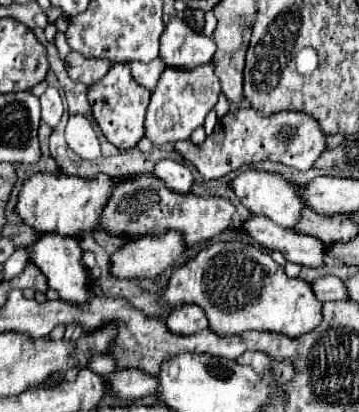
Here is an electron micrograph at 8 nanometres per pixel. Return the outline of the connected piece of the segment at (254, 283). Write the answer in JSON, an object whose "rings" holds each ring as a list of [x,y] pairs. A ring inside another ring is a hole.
{"rings":[[[244,242],[208,244],[204,250],[198,252],[198,256],[190,258],[186,264],[172,270],[166,290],[158,292],[158,302],[166,302],[168,306],[198,304],[208,316],[210,330],[218,336],[234,336],[248,330],[266,330],[298,338],[298,334],[314,330],[322,320],[322,302],[314,296],[310,284],[300,278],[286,276],[284,268],[278,266],[268,252],[262,252],[260,248]]]}

